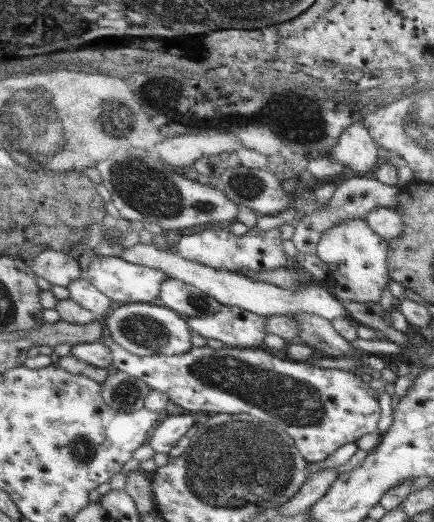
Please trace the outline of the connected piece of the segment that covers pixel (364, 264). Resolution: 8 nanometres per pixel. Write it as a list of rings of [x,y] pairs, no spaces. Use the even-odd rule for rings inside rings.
[[[348,219],[337,222],[330,230],[326,230],[317,245],[315,253],[322,262],[335,264],[338,273],[334,275],[336,295],[350,302],[380,302],[382,289],[390,281],[387,259],[388,241],[373,232],[365,219]]]

